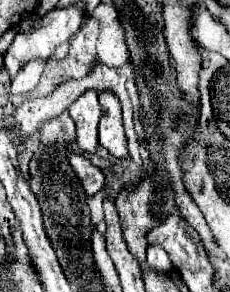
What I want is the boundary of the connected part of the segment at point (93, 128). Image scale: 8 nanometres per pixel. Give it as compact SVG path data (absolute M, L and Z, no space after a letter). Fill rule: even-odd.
M84 93L84 97L78 97L78 101L70 105L70 115L76 123L76 145L84 153L96 153L100 119L98 93Z

